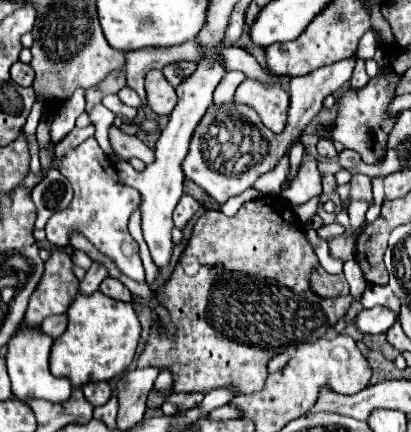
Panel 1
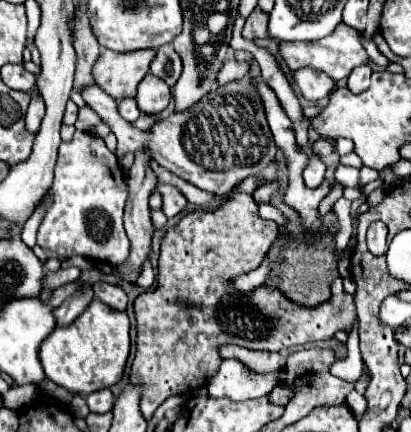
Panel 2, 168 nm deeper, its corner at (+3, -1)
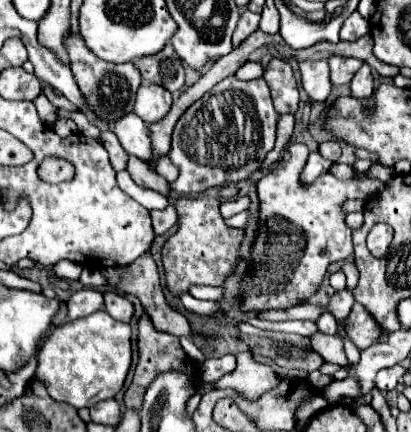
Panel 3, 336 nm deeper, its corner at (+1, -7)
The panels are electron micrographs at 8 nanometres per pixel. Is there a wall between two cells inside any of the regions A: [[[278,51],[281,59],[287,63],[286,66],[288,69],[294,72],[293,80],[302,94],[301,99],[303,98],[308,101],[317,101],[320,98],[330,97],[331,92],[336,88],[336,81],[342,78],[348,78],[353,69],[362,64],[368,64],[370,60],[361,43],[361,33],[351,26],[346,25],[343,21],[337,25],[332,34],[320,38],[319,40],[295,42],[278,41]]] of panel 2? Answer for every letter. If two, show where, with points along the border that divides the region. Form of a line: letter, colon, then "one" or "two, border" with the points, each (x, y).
A: two, border (294, 72), (301, 67), (310, 67), (323, 71), (335, 81)

